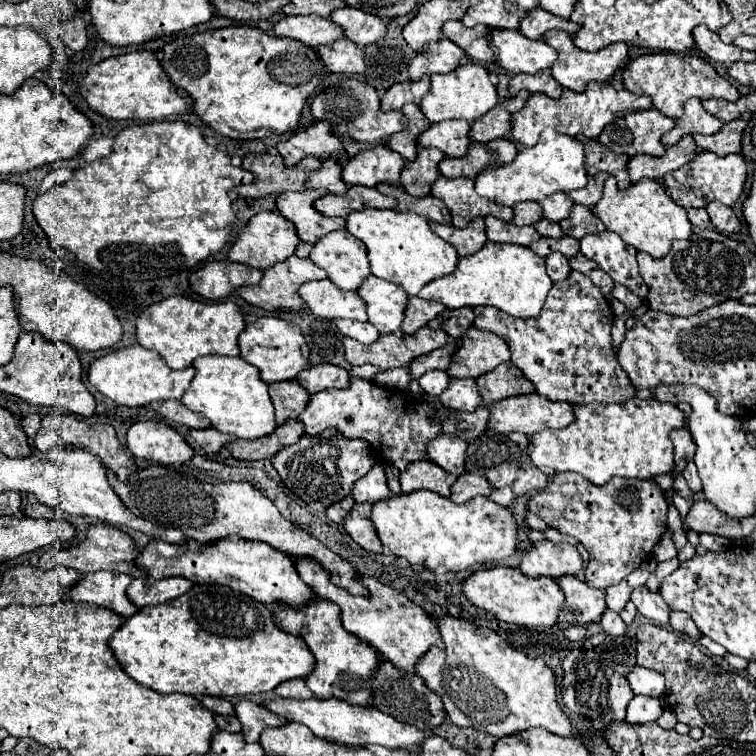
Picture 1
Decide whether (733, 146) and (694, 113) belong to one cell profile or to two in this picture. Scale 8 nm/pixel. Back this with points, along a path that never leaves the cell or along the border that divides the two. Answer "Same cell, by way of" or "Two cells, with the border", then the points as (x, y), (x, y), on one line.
Two cells, with the border (693, 136), (696, 136), (697, 134), (709, 135), (717, 133), (722, 128), (723, 124)

